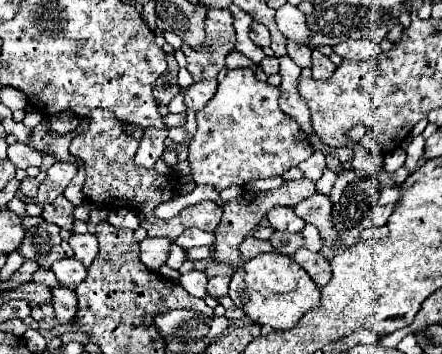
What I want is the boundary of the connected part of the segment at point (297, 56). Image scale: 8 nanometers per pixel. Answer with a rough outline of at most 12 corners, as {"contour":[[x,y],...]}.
{"contour":[[287,40],[287,54],[301,68],[311,66],[311,50]]}

